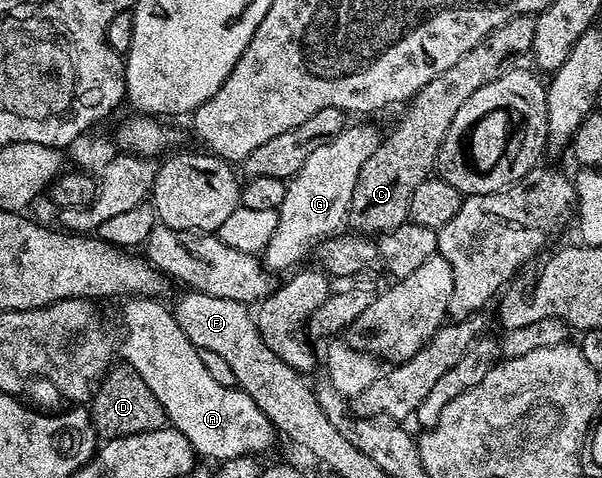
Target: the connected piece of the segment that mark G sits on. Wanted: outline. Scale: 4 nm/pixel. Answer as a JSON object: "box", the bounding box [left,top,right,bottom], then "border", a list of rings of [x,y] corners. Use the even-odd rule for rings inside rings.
{"box":[264,125,380,272],"border":[[[348,125],[308,156],[308,161],[287,182],[284,201],[277,210],[276,233],[272,233],[272,241],[268,241],[264,252],[265,266],[271,272],[297,268],[308,247],[333,236],[341,228],[338,226],[347,222],[352,189],[356,189],[364,161],[372,157],[379,142],[380,135],[372,128]]]}

